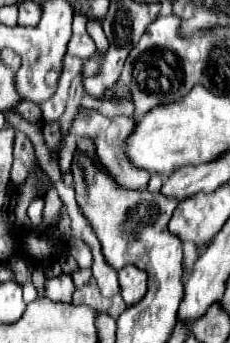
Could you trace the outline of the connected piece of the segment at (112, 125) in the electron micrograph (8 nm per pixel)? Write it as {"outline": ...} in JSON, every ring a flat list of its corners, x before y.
{"outline":[[79,107,67,135,65,135,65,140,63,141,63,147,59,153,60,157,60,169,62,177,65,173,70,171,71,161,73,155,75,154,76,143,81,137,91,137,97,145,97,155,101,159,101,163,109,169,109,173,115,177,115,181,125,187,125,189,145,189,147,183,149,183,149,173,147,171,141,171,141,169,135,169,125,153,123,153,123,143,125,143,125,137,133,131,133,117,125,117,125,115,117,115,117,117,105,117,101,115,99,111,93,111,93,109,85,109,85,107]]}

